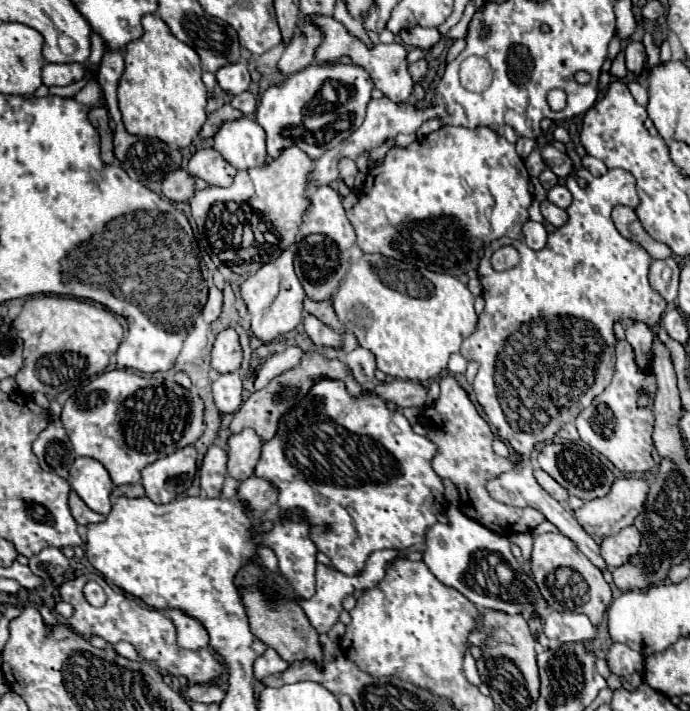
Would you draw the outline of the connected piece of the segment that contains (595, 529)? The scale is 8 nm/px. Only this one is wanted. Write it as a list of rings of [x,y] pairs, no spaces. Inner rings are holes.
[[[636,477],[616,479],[614,485],[612,485],[612,491],[610,491],[606,497],[584,503],[578,511],[574,511],[574,517],[578,519],[578,523],[580,523],[590,535],[596,535],[596,537],[614,535],[614,533],[618,533],[620,529],[632,525],[634,519],[642,513],[642,505],[644,505],[644,501],[646,501],[648,489],[650,489],[650,483],[648,483],[646,479],[636,479]]]

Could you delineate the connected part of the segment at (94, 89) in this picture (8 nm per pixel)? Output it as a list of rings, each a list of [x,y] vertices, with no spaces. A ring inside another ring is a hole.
[[[92,77],[92,79],[74,95],[74,99],[76,99],[78,103],[86,105],[86,107],[96,107],[96,105],[100,105],[100,103],[102,103],[102,89],[100,89],[100,85],[96,83],[96,77]]]

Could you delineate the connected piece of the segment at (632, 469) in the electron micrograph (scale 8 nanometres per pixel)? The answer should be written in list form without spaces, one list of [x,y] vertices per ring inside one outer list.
[[[618,341],[616,343],[616,373],[614,373],[614,377],[612,377],[612,383],[604,389],[604,393],[600,393],[594,401],[592,401],[592,405],[590,407],[586,407],[578,417],[576,417],[576,429],[578,429],[578,433],[580,433],[580,439],[586,443],[586,445],[590,445],[594,451],[598,451],[600,455],[604,455],[616,469],[620,469],[622,473],[646,473],[646,471],[650,471],[652,467],[654,467],[654,459],[652,459],[652,449],[654,449],[654,443],[652,443],[652,429],[654,429],[654,415],[652,415],[652,405],[648,405],[646,409],[640,409],[638,407],[638,391],[644,391],[648,397],[650,397],[650,403],[652,403],[652,397],[654,397],[654,391],[656,391],[656,379],[654,379],[654,373],[642,373],[638,367],[636,367],[636,361],[634,361],[634,351],[632,351],[632,347],[628,345],[628,341]]]

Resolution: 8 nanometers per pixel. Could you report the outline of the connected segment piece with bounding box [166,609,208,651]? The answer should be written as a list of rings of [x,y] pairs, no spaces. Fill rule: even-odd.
[[[166,609],[166,615],[172,619],[176,631],[178,631],[178,645],[184,649],[202,649],[208,647],[208,633],[206,629],[186,613],[178,609]]]

